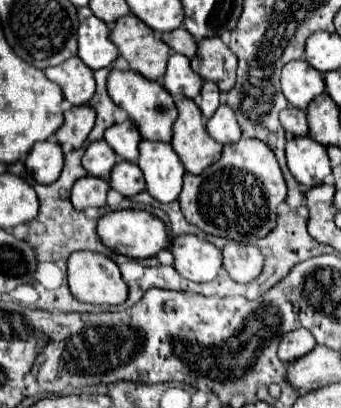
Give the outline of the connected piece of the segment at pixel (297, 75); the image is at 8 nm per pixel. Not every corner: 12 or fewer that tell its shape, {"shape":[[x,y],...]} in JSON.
{"shape":[[305,60],[283,66],[281,90],[305,110],[323,94],[323,76]]}

